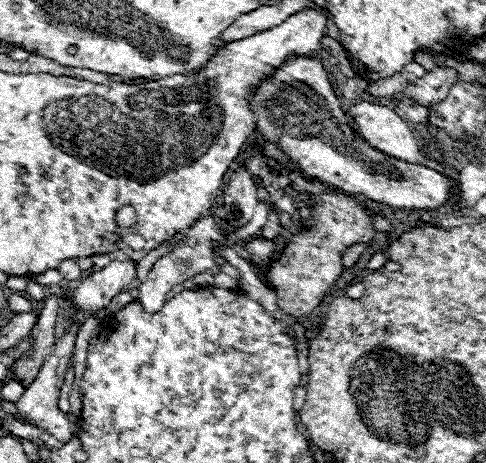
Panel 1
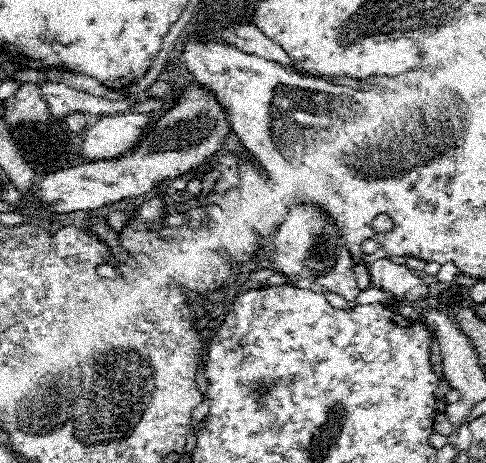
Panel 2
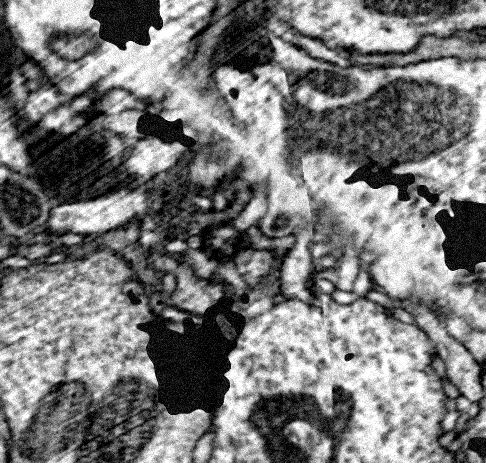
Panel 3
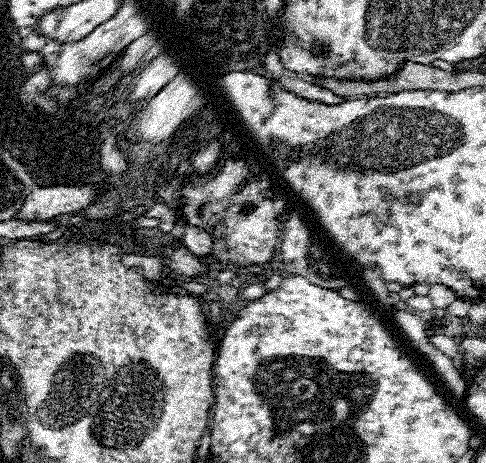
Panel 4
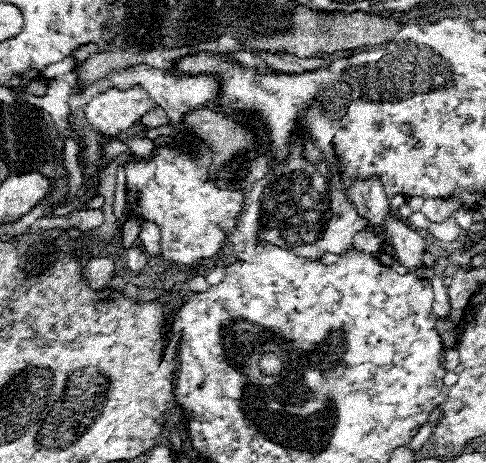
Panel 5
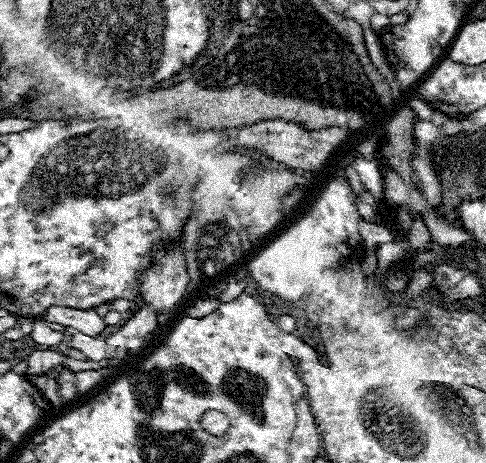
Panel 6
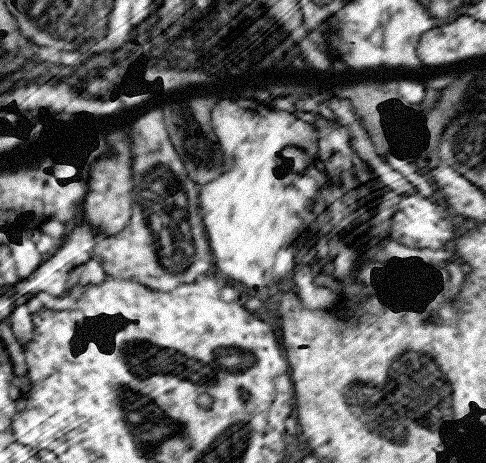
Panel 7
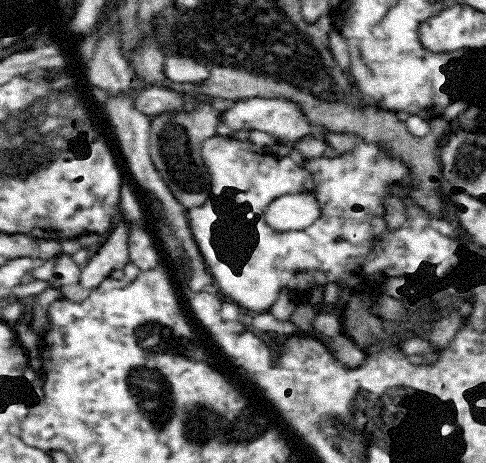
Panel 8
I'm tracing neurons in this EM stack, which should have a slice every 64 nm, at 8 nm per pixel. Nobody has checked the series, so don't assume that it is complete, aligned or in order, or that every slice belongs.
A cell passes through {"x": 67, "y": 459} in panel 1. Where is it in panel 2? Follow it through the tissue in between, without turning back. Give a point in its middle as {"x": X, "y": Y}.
{"x": 448, "y": 455}

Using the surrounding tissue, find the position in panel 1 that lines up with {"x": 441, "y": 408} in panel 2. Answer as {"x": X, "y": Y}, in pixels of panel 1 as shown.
{"x": 69, "y": 419}

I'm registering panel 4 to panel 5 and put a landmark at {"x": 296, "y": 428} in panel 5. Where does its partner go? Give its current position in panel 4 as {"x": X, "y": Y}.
{"x": 330, "y": 447}

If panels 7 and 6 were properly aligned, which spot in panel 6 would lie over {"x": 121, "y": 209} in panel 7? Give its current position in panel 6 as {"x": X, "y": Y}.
{"x": 179, "y": 271}

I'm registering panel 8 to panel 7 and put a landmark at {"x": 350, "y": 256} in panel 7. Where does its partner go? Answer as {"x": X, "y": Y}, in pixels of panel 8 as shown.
{"x": 349, "y": 288}

